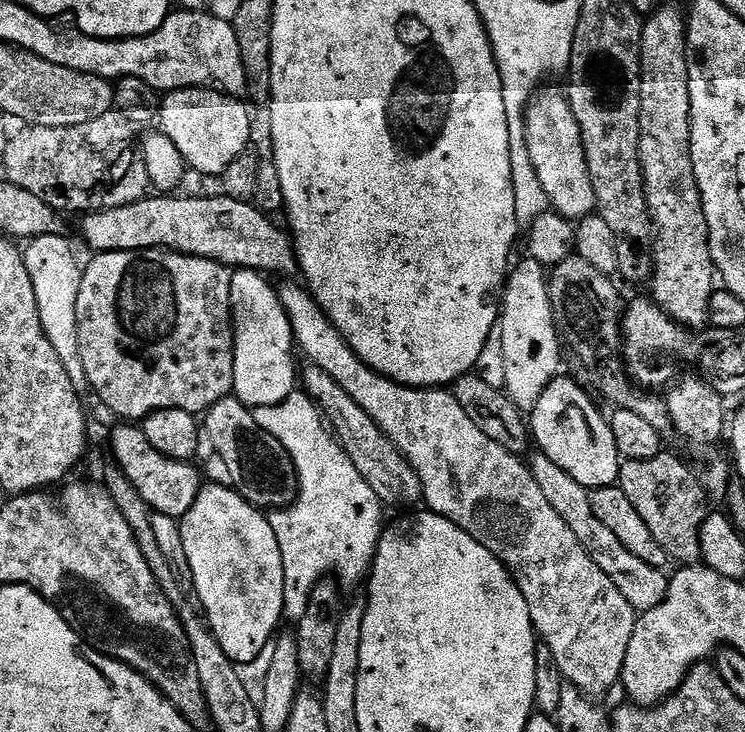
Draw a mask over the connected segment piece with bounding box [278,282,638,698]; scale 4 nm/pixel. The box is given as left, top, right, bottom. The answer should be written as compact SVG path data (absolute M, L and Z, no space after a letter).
M296 282L281 283L284 285L279 285L278 291L282 306L286 310L286 318L290 318L295 347L299 351L301 348L333 380L331 383L335 387L341 388L347 396L354 398L354 402L358 402L358 406L362 406L362 410L366 410L366 414L370 414L370 418L384 431L386 438L390 438L390 442L394 442L397 453L408 461L409 468L416 471L416 476L424 485L423 503L431 511L436 512L440 516L445 516L450 522L454 522L454 526L466 530L466 534L470 534L475 540L482 542L482 546L486 546L486 550L490 550L490 554L494 554L502 561L504 569L512 576L512 581L518 586L518 590L522 590L522 598L526 598L526 606L530 610L532 626L536 630L537 637L548 647L550 654L554 654L554 662L558 666L560 673L564 675L565 681L589 698L604 696L615 684L617 687L622 680L624 663L626 662L626 650L630 646L630 638L634 634L638 613L636 609L630 606L630 602L626 602L626 598L622 598L622 593L618 591L618 586L614 586L614 582L610 582L610 578L606 578L606 574L602 574L602 570L598 570L598 566L590 558L590 554L586 554L586 550L578 542L578 538L574 538L574 530L570 530L570 526L566 526L566 522L562 522L562 518L558 518L558 513L554 511L554 506L550 506L550 502L546 502L542 490L538 490L538 482L534 482L531 467L525 461L523 464L520 461L523 459L517 453L508 452L502 446L498 446L498 442L490 442L490 438L486 438L486 434L482 434L482 430L478 430L478 426L474 426L474 422L470 422L470 418L466 415L466 410L462 410L462 406L458 406L455 395L451 391L437 390L435 388L408 388L404 384L395 384L394 381L387 380L385 376L379 376L372 368L366 367L356 357L348 343L341 338L340 332L330 322L327 314L320 309L318 302L313 298L307 287L301 286L299 283L297 283L298 285L292 283Z

